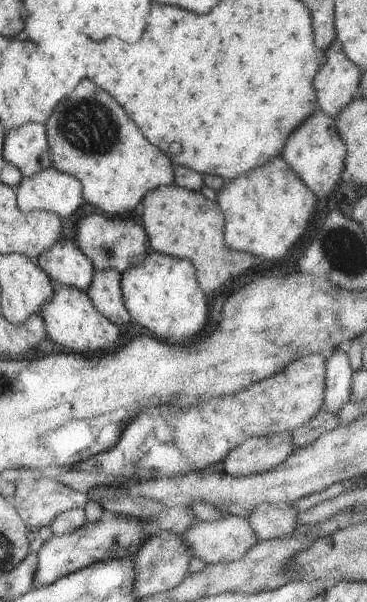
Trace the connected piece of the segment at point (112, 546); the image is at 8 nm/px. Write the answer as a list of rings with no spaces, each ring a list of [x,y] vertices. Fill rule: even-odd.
[[[105,513],[102,519],[98,522],[86,522],[80,529],[64,534],[61,536],[53,535],[51,539],[45,541],[39,552],[37,553],[37,568],[34,572],[34,586],[47,586],[53,584],[55,581],[81,570],[83,567],[88,567],[93,563],[103,562],[107,559],[122,559],[132,557],[134,558],[141,545],[147,540],[145,531],[141,526],[143,523],[136,521],[136,519],[126,519],[120,514]]]

